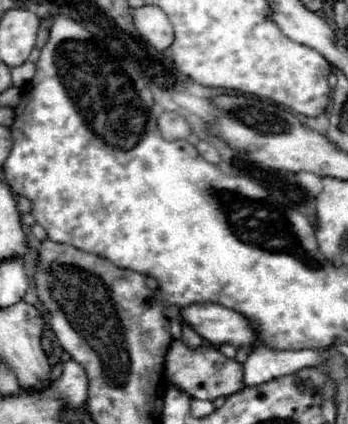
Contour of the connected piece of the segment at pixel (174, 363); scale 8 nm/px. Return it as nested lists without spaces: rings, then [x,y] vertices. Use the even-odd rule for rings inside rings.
[[[173,340],[165,356],[165,384],[175,386],[191,398],[215,400],[217,396],[231,396],[243,388],[243,366],[231,358],[225,358],[219,348],[201,344],[199,348],[187,346],[183,340]]]

